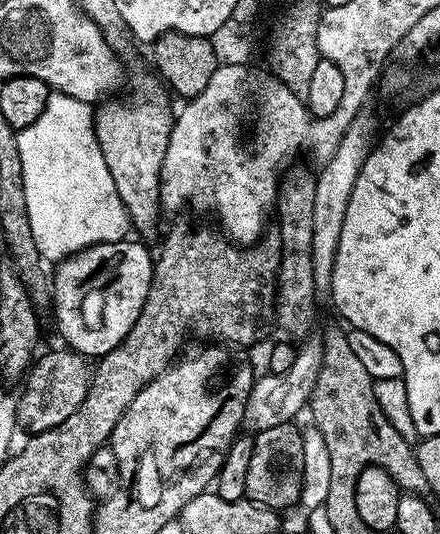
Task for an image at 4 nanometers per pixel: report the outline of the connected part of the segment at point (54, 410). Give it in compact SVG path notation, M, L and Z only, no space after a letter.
M61 347L55 353L46 353L42 358L35 360L25 374L26 386L22 394L17 394L19 430L27 429L27 434L43 433L68 419L84 403L86 393L90 390L91 370L86 370L87 358L75 353L69 348Z

